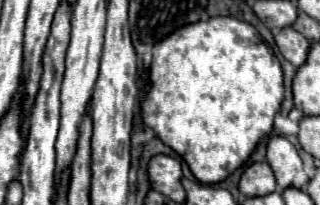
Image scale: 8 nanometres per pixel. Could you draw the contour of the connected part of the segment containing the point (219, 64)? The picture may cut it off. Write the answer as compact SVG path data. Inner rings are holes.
M212 17L208 21L198 21L198 23L192 23L188 27L180 27L172 35L168 35L164 41L156 43L152 53L154 53L154 59L152 59L152 65L150 65L152 87L144 95L140 95L144 125L154 129L156 135L162 139L162 143L172 147L180 157L184 155L184 161L188 163L194 177L200 179L200 183L220 183L220 181L224 181L230 173L240 169L250 159L250 155L254 153L258 141L262 141L262 137L266 137L274 127L274 117L278 115L280 105L284 101L284 71L282 71L282 65L280 65L278 57L276 57L272 48L262 41L260 33L252 25L248 25L244 21L238 21L234 17Z

